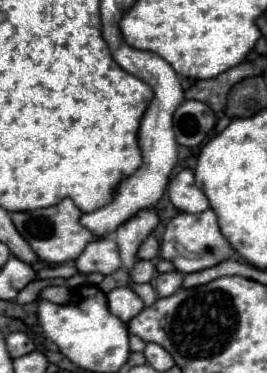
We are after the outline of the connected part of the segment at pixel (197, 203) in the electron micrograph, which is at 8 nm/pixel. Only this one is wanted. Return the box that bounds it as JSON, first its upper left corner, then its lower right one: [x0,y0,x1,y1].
[167,169,209,213]

